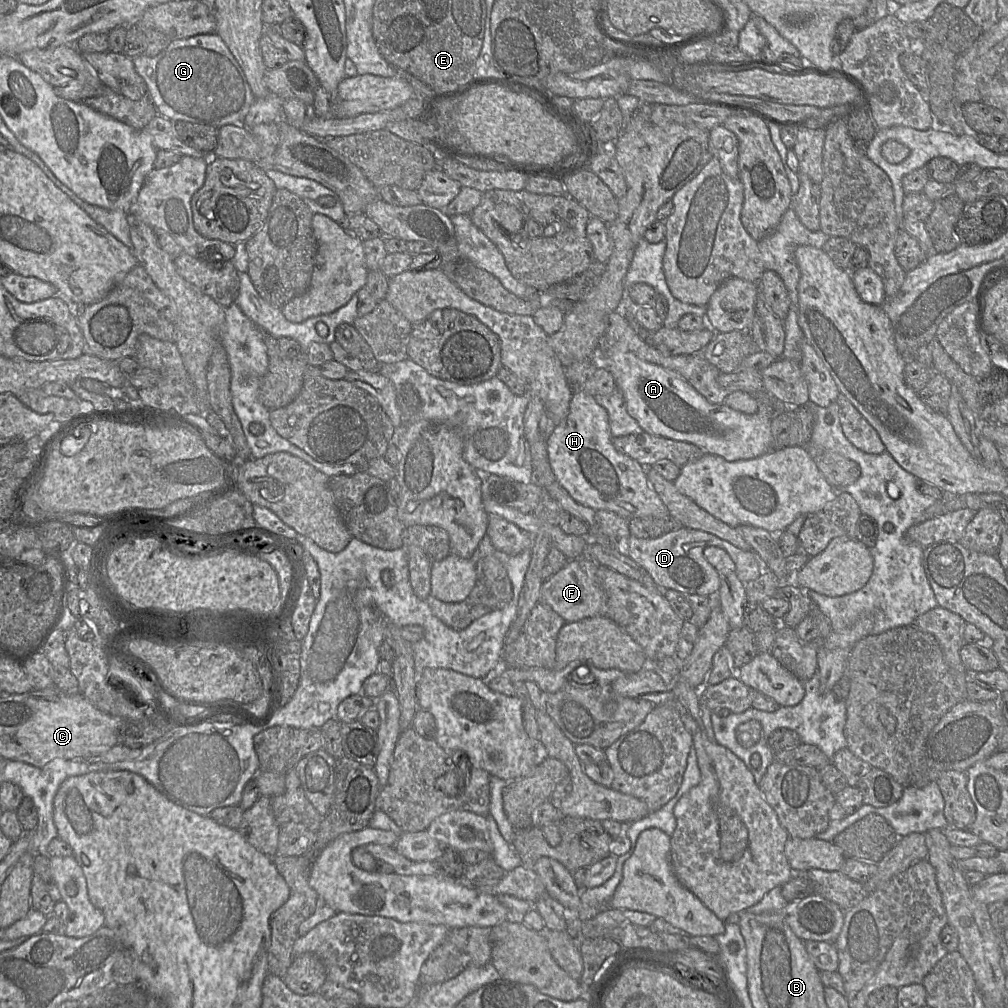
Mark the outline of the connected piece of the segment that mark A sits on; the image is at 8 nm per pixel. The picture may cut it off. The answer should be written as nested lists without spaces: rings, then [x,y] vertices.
[[[606,345],[600,350],[598,364],[612,374],[628,414],[645,433],[691,443],[704,453],[720,456],[730,462],[757,458],[773,449],[771,421],[776,412],[773,412],[771,403],[778,401],[765,393],[756,396],[759,401],[757,412],[744,414],[724,403],[708,402],[676,373],[615,346]]]

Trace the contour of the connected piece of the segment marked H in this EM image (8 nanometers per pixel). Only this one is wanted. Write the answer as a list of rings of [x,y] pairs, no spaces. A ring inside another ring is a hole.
[[[583,389],[573,391],[569,413],[546,439],[546,448],[558,483],[583,506],[595,511],[611,511],[627,520],[670,516],[667,507],[649,484],[645,467],[614,448],[607,411]]]

